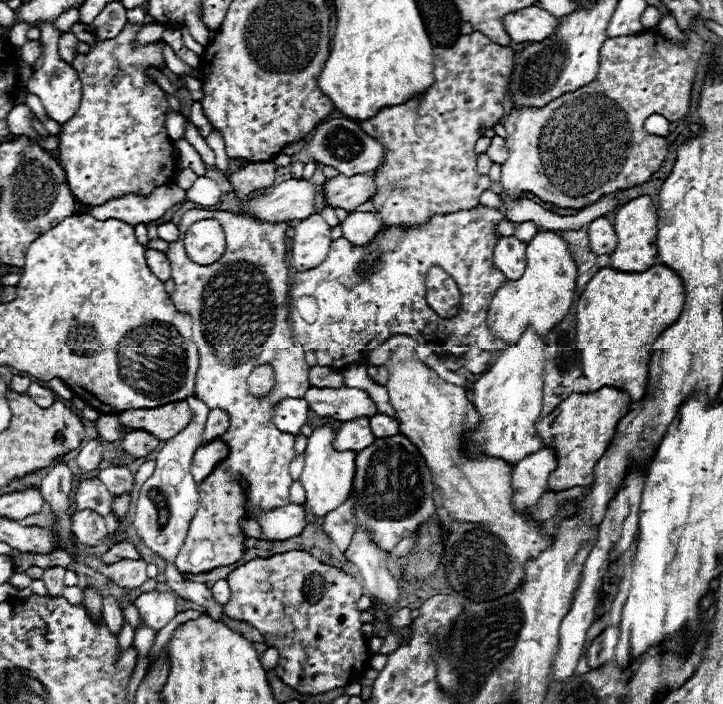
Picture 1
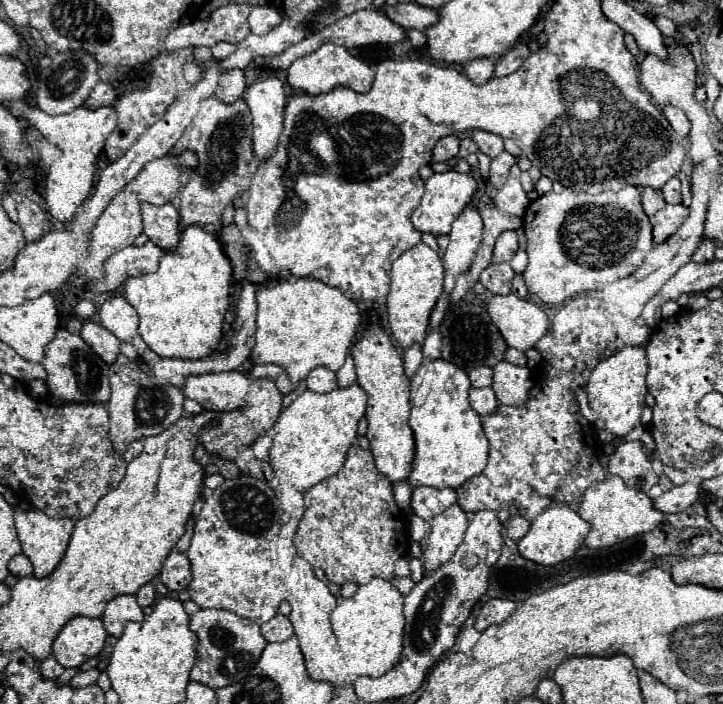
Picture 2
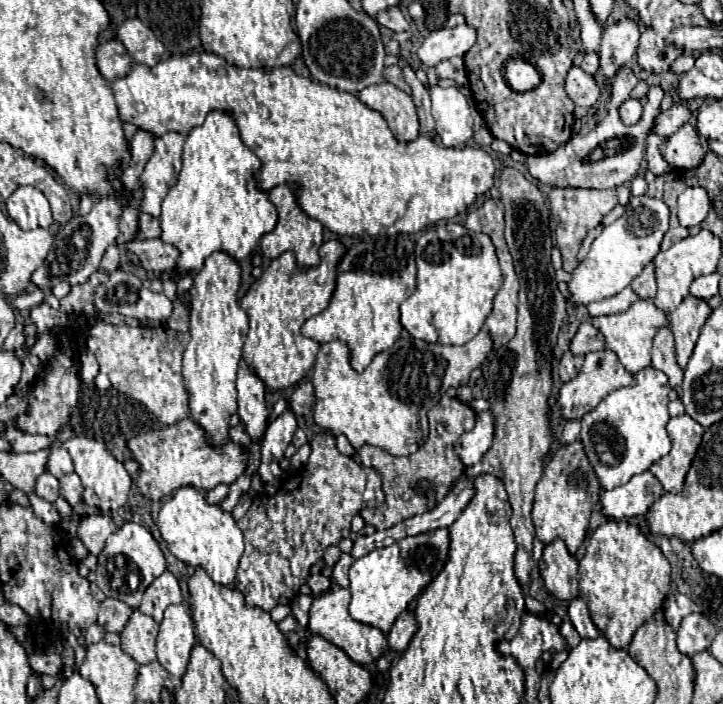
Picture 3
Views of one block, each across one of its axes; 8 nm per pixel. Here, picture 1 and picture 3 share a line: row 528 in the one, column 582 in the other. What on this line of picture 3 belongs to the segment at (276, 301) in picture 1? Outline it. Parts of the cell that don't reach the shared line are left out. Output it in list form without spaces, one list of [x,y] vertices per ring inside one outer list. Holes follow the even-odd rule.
[[[552,188],[552,192],[548,194],[548,202],[550,202],[550,216],[556,222],[556,246],[562,252],[562,260],[564,260],[564,270],[574,272],[574,268],[578,266],[576,262],[576,254],[578,248],[584,240],[584,236],[596,228],[602,218],[618,204],[618,196],[616,190],[592,190],[592,188]]]

